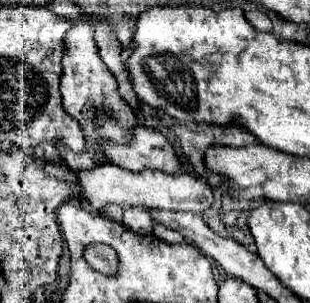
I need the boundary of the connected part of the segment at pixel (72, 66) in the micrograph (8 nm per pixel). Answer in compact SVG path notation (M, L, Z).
M72 27L66 33L64 39L66 51L62 57L62 81L60 81L60 93L62 93L62 105L68 115L72 115L86 135L86 153L72 153L70 149L64 149L62 145L56 145L58 153L62 155L64 163L72 169L94 169L98 165L104 165L102 155L94 149L94 139L106 137L116 143L126 143L130 139L132 127L136 125L134 109L120 97L118 93L118 81L108 71L108 67L102 63L99 50L94 43L94 29L90 27Z

